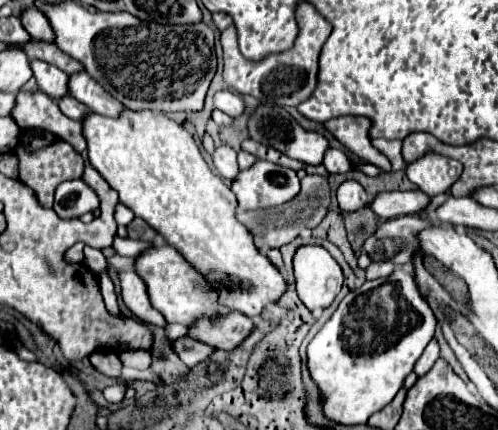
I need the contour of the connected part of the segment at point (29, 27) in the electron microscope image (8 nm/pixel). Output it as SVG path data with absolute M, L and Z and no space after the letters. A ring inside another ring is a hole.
M29 8L23 10L19 14L19 20L23 24L23 28L29 32L29 36L33 40L43 40L43 42L53 42L53 30L47 22L45 16L41 16L41 12L37 8Z

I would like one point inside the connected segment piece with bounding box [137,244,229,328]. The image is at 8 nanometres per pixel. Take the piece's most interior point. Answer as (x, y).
(177, 290)

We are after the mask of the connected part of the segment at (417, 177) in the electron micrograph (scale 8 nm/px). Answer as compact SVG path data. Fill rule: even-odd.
M425 154L417 162L407 166L407 176L419 190L427 196L445 194L461 176L463 166L457 160L439 156L439 154Z

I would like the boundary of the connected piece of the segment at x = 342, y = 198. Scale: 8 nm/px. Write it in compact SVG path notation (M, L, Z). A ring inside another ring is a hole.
M347 180L337 190L337 202L343 212L357 212L369 204L369 196L355 180Z

